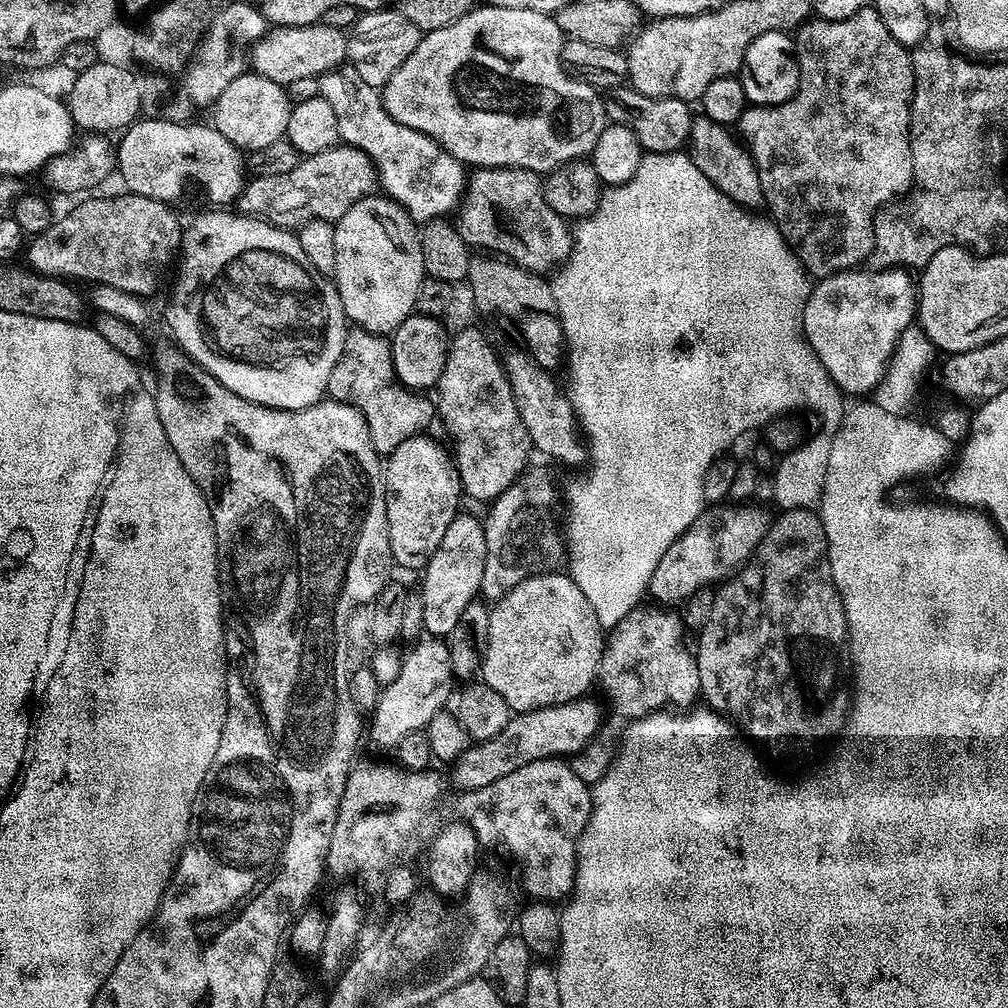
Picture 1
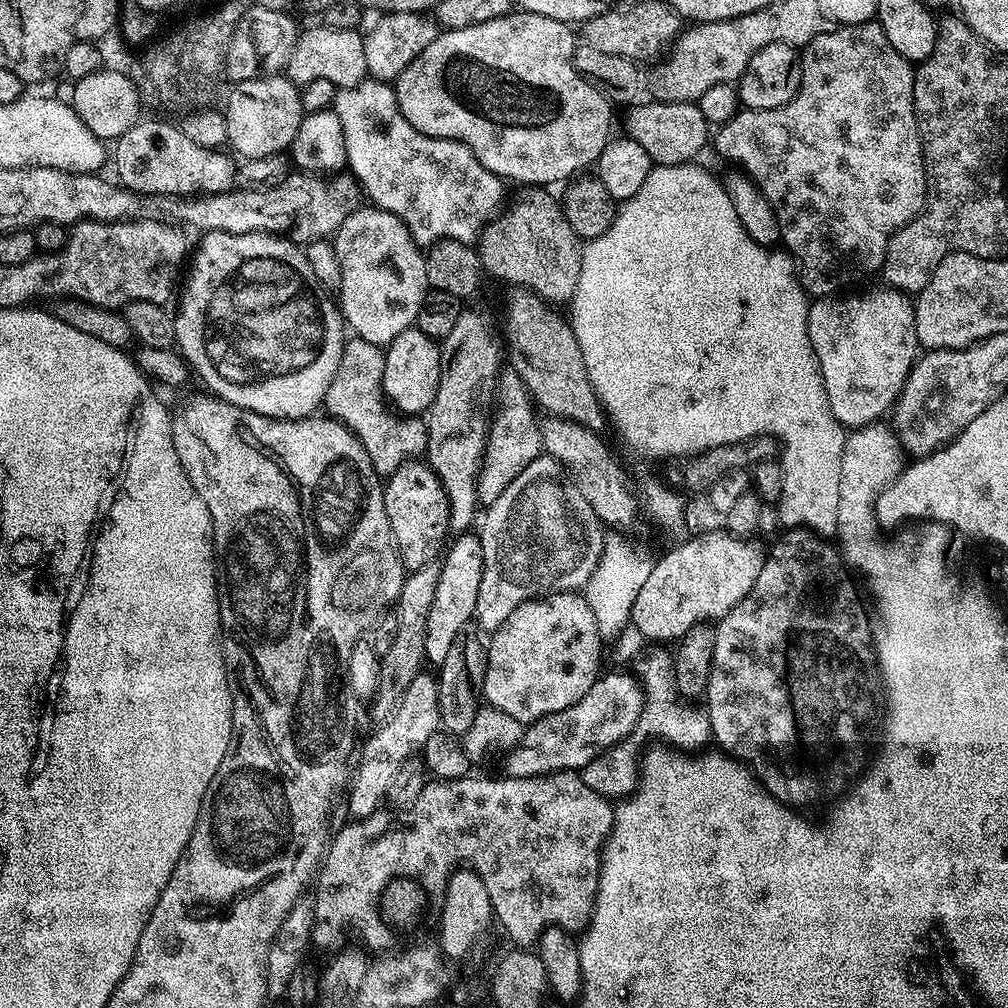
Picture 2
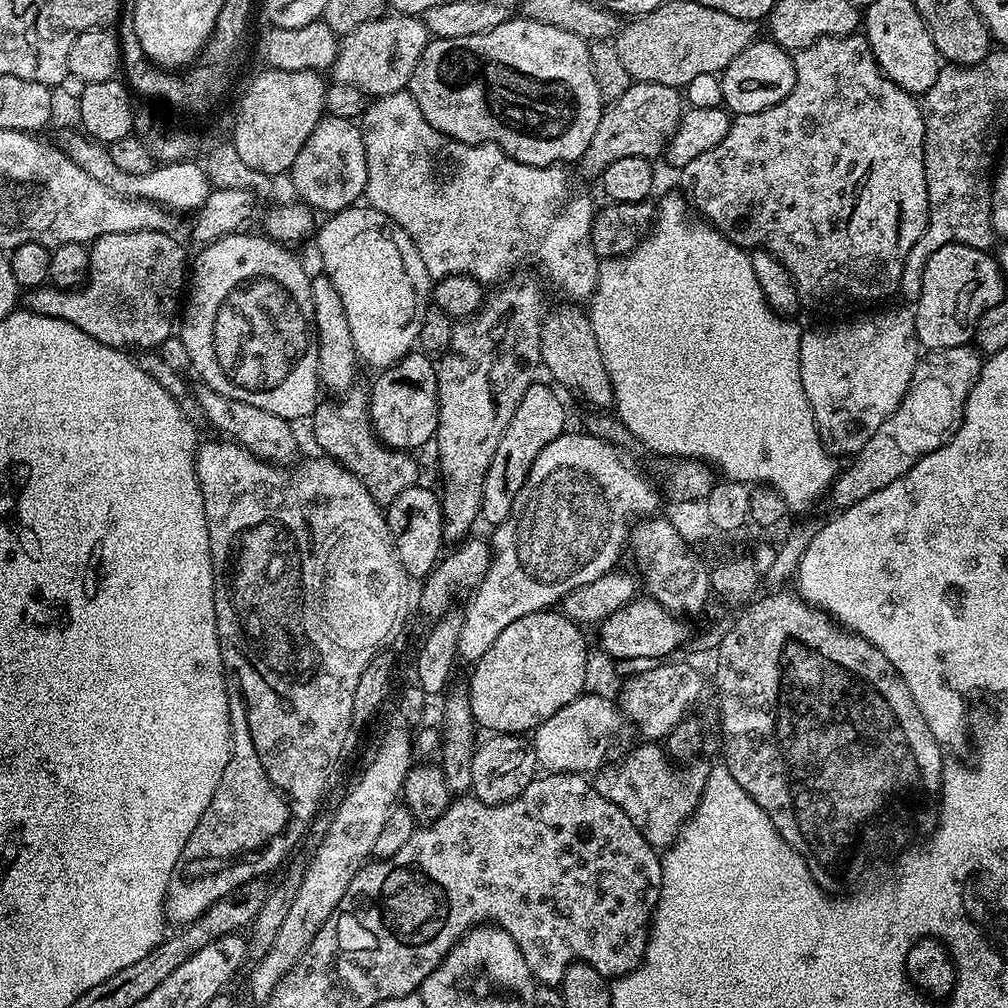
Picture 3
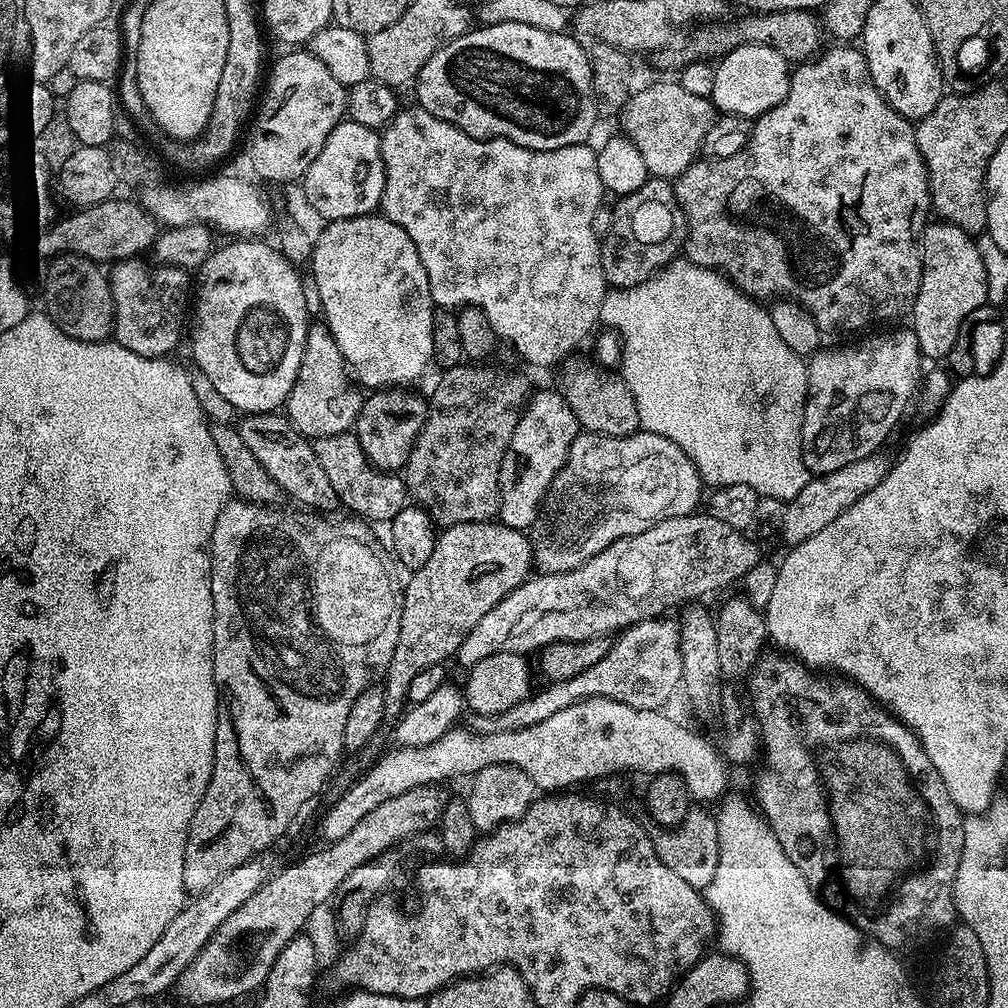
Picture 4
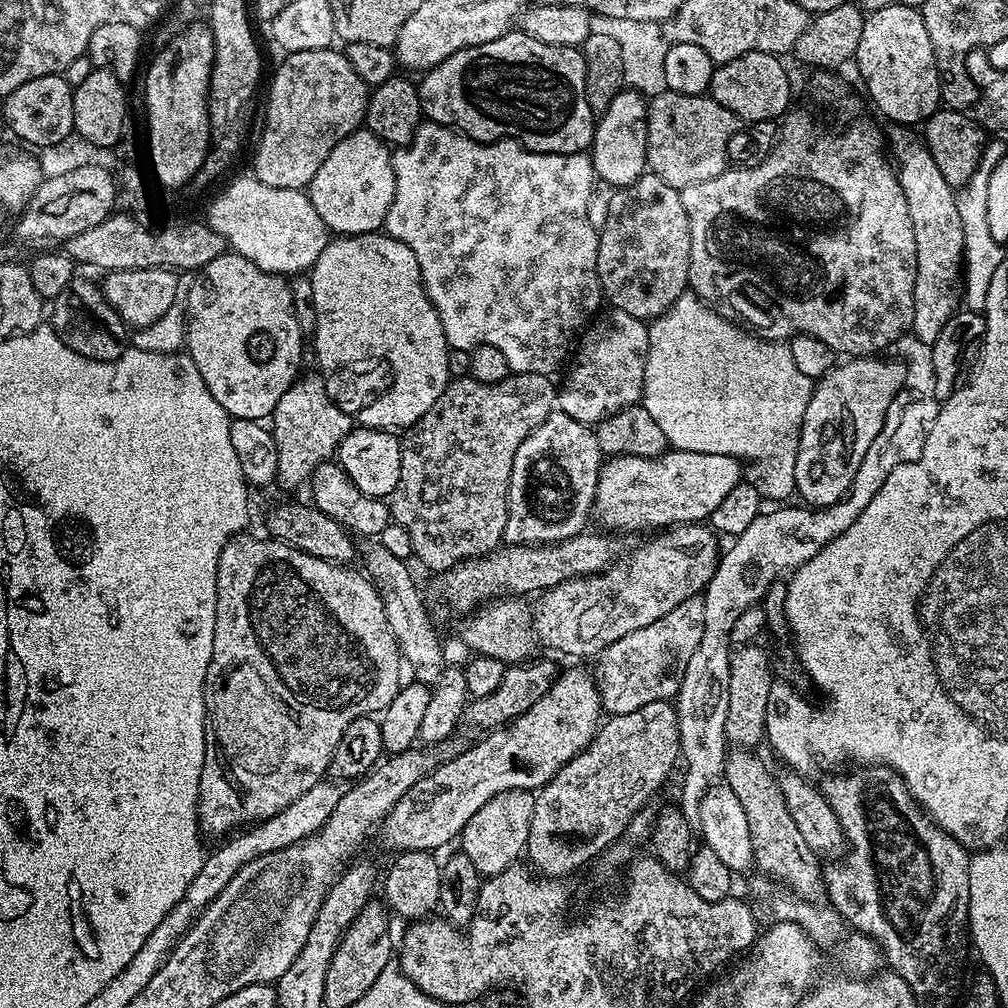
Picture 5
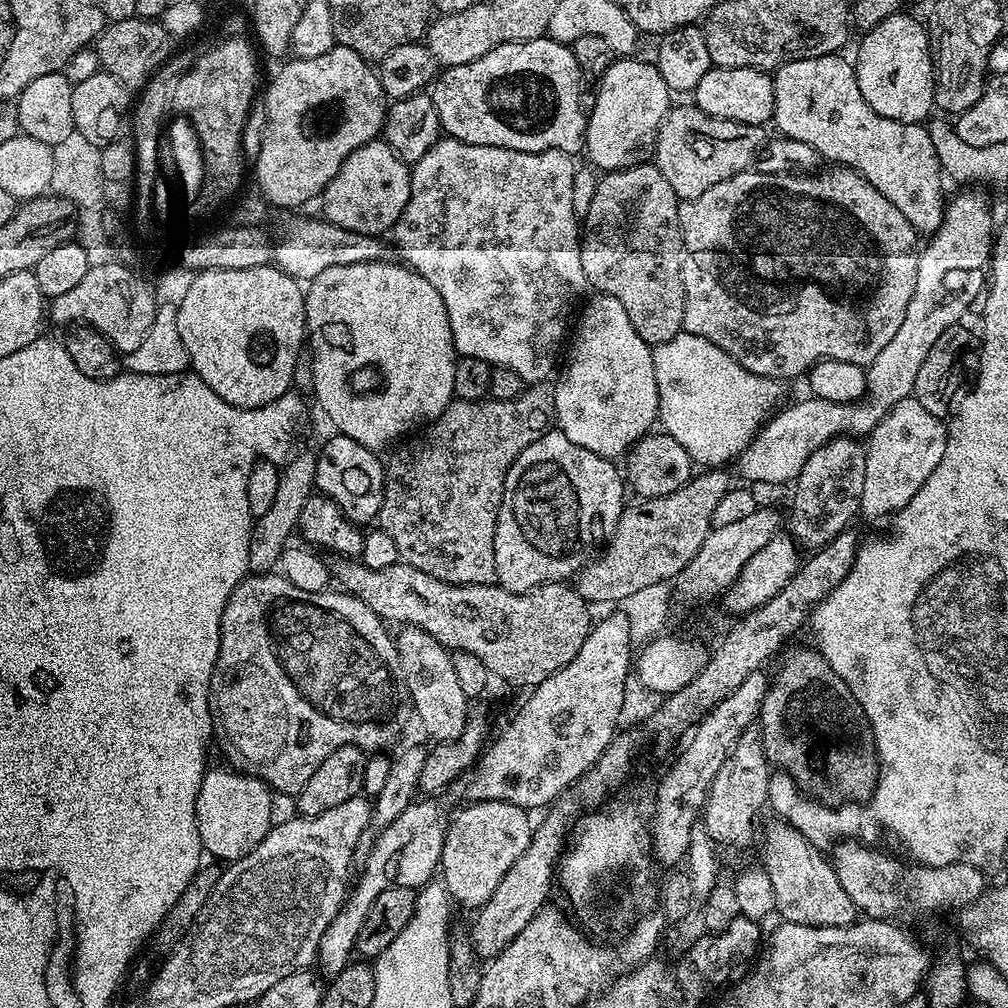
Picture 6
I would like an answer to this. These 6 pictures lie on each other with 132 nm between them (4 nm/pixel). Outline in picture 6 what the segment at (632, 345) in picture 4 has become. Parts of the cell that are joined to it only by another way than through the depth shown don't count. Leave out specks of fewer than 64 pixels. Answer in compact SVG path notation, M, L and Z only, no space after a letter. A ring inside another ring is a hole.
M683 330L670 342L655 345L652 361L660 399L659 423L663 431L674 438L674 442L682 442L693 462L704 464L700 466L724 466L727 460L735 461L756 437L773 409L781 403L782 384L779 379L743 368L733 356L726 354L726 350L714 346L714 342Z

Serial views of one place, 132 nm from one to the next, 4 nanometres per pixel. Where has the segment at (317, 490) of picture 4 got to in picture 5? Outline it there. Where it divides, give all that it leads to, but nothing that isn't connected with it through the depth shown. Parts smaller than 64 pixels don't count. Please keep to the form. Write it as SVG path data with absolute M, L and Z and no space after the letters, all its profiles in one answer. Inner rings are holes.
M360 538L355 541L355 551L359 559L364 559L363 567L367 575L380 592L382 606L386 610L386 620L390 622L390 630L396 639L396 647L400 650L403 663L412 667L417 681L429 686L435 685L445 670L444 648L440 638L424 609L424 600L416 589L416 580L412 577L409 565L405 561L394 558L386 546L378 538Z

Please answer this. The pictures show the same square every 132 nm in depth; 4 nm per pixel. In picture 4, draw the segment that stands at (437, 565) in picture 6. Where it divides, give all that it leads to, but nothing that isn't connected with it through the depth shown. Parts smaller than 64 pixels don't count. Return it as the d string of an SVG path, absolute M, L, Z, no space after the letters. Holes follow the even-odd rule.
M465 362L459 368L439 373L440 381L433 386L428 400L428 417L402 469L409 497L440 526L482 524L491 521L500 510L502 458L506 458L510 438L514 438L514 430L534 388L520 372L499 372L488 367L492 366L473 366Z

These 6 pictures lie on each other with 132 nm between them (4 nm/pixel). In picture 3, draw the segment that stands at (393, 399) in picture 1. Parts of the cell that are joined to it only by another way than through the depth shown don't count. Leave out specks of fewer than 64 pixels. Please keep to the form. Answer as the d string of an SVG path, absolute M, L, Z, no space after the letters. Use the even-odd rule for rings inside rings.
M359 386L343 393L339 398L332 398L329 404L317 403L316 411L310 417L312 423L312 436L316 439L319 451L327 456L329 460L336 460L346 470L350 470L359 480L364 483L366 490L376 499L377 504L387 506L402 494L402 490L417 487L420 476L420 468L416 465L415 455L404 450L388 448L380 443L376 432L372 428L372 420L368 416L368 392L360 389Z

